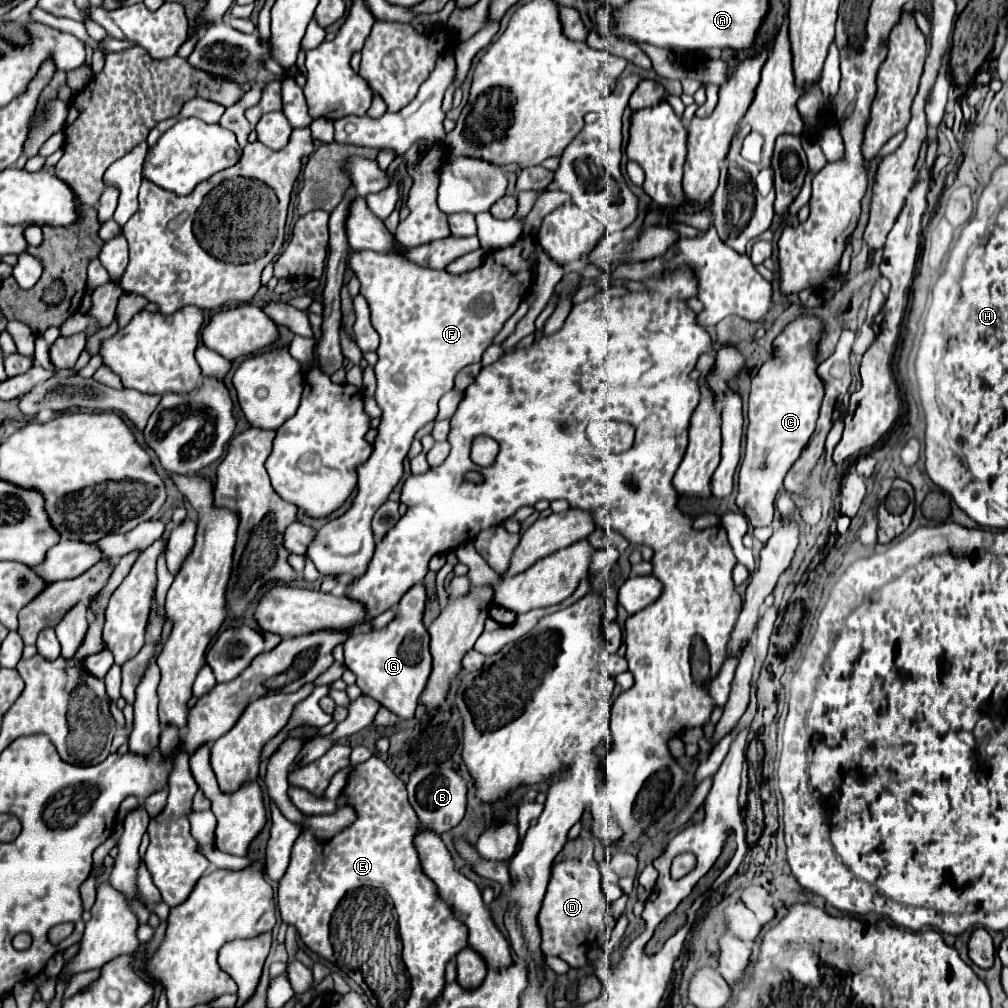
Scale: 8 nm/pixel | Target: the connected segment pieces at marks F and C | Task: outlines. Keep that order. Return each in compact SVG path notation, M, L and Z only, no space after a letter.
M523 236L509 248L487 254L481 268L475 268L467 274L447 274L445 270L423 268L411 260L407 260L403 250L391 252L373 252L373 250L353 250L347 258L349 268L361 282L361 294L369 302L373 328L381 336L381 344L377 348L377 394L375 400L383 410L379 436L373 444L373 454L367 464L359 466L359 484L353 506L337 520L329 520L307 546L307 556L313 560L317 570L325 576L339 576L341 580L355 580L367 568L371 554L375 550L375 540L371 532L371 518L375 510L387 500L389 492L403 476L403 460L411 448L413 436L427 422L437 418L437 402L439 398L453 388L455 374L473 362L481 362L481 354L491 344L493 336L503 328L505 320L511 318L521 302L521 298L531 288L531 252L533 252L535 236Z
M805 312L797 316L773 342L775 356L767 360L759 372L751 380L751 396L749 396L749 428L747 428L747 446L745 456L739 470L739 486L737 486L737 506L745 514L751 526L769 526L773 520L773 500L777 490L783 486L783 478L787 470L793 466L795 458L799 458L803 444L811 438L815 430L815 422L819 416L819 406L823 400L823 384L817 376L815 362L815 344L821 336L821 320L807 316Z

